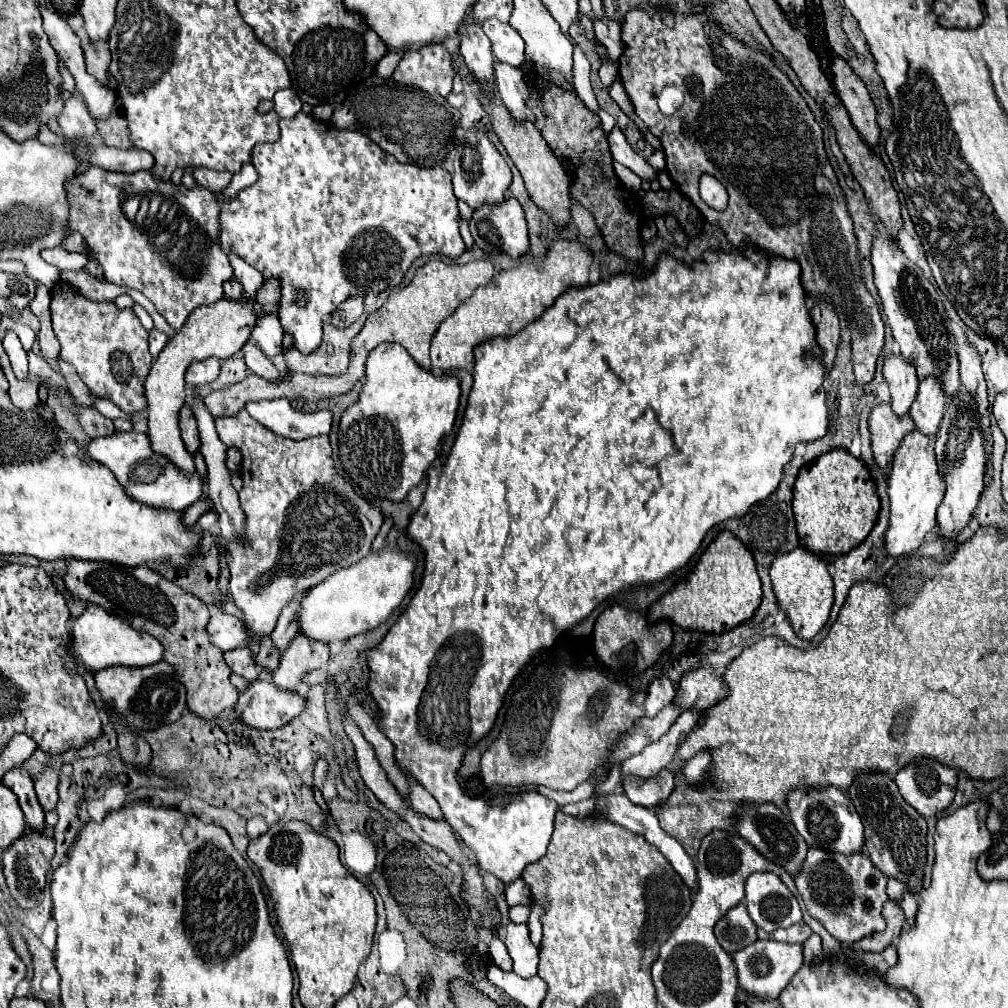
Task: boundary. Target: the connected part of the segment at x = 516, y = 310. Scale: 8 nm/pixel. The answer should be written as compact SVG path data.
M558 240L550 246L544 258L528 258L528 262L522 262L514 270L498 272L488 286L480 286L472 298L468 298L468 304L462 304L450 318L444 320L444 324L440 324L430 348L432 368L442 372L470 368L474 362L472 350L480 342L518 334L528 324L538 320L558 296L568 292L568 288L586 288L590 264L592 254L584 246L578 242Z

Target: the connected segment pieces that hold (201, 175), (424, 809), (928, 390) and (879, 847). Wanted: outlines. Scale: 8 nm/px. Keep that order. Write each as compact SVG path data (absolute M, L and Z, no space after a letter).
M196 168L194 170L194 180L202 188L208 188L214 194L218 194L218 192L222 192L230 184L232 174L230 172L216 172L216 170L208 170L208 168Z
M408 780L410 784L410 806L416 814L432 818L432 820L442 820L442 812L436 804L436 800L432 796L428 796L428 792L424 792L424 788L420 788L420 784L412 784L412 780Z
M936 378L922 380L918 396L908 412L908 416L914 420L916 430L924 436L936 436L944 414L944 404L944 392L940 392L940 384L936 384Z
M884 774L858 776L848 790L856 812L864 824L866 848L872 864L886 876L900 880L912 894L924 890L924 864L926 864L926 820L904 802L894 780Z

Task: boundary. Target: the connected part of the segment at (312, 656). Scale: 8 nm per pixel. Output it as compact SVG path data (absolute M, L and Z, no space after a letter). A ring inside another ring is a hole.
M296 636L284 656L280 658L278 670L272 674L274 686L290 692L302 692L306 688L304 676L310 670L326 668L328 664L328 646L312 644L304 636Z

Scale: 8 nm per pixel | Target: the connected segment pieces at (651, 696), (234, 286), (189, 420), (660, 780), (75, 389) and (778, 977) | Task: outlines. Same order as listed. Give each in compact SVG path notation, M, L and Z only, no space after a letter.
M660 676L656 678L650 686L648 686L648 694L646 694L646 716L654 716L656 712L660 712L662 708L666 708L670 704L670 700L674 698L674 684L666 678L666 676Z
M236 278L224 282L224 298L232 300L232 302L238 302L242 298L242 288L240 288L240 282Z
M184 406L180 412L180 430L182 430L182 440L188 448L188 452L194 456L200 448L200 436L198 436L198 428L196 428L196 418L192 416L190 406Z
M660 770L660 774L656 778L650 778L644 782L640 782L636 778L624 780L626 796L634 804L640 804L644 808L654 808L658 802L666 800L670 796L672 788L674 788L674 780L668 770Z
M58 360L58 364L60 364L60 370L62 370L62 376L66 378L66 382L68 382L68 388L70 388L70 394L74 396L74 400L76 400L76 404L78 404L78 408L90 408L92 404L94 404L94 400L96 400L96 396L90 392L90 388L80 380L80 376L78 376L78 372L68 364L68 362L62 362L62 360Z
M756 940L746 950L738 950L736 954L732 954L732 960L738 972L738 990L742 994L742 1000L776 1000L784 986L790 982L790 978L802 966L802 946L780 944L774 940Z

